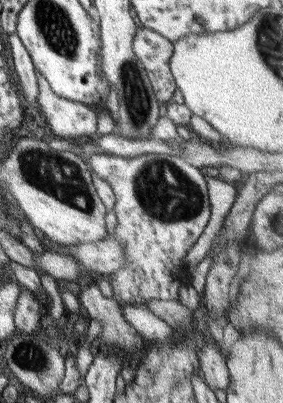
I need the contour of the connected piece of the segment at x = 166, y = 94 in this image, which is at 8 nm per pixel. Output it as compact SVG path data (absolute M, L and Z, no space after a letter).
M136 25L133 51L147 70L156 98L168 104L178 87L170 68L173 43L152 29Z

